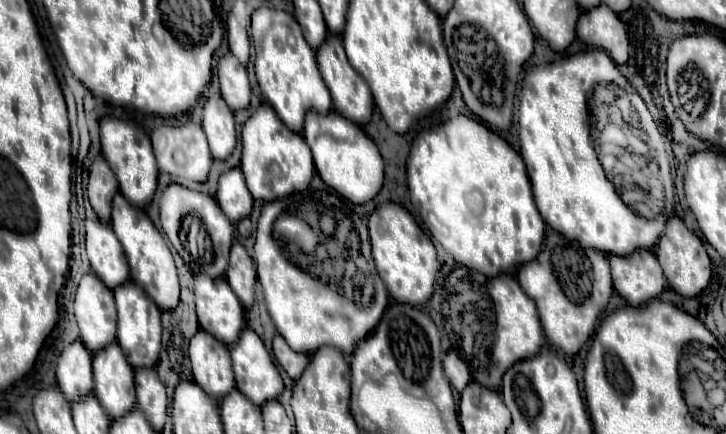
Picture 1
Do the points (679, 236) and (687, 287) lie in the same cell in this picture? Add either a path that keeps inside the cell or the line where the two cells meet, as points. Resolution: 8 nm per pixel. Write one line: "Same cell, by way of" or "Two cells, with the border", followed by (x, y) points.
Same cell, by way of (689, 263)

